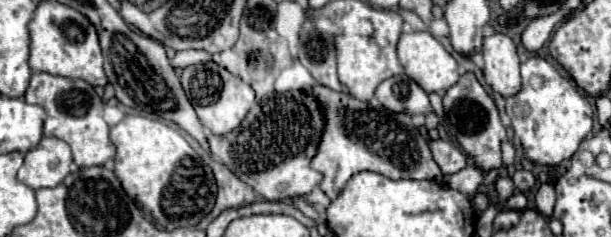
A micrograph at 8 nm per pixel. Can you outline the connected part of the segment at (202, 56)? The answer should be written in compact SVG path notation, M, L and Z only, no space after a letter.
M178 51L176 57L172 59L174 67L188 67L188 65L196 65L196 63L206 63L210 61L212 55L208 51Z

